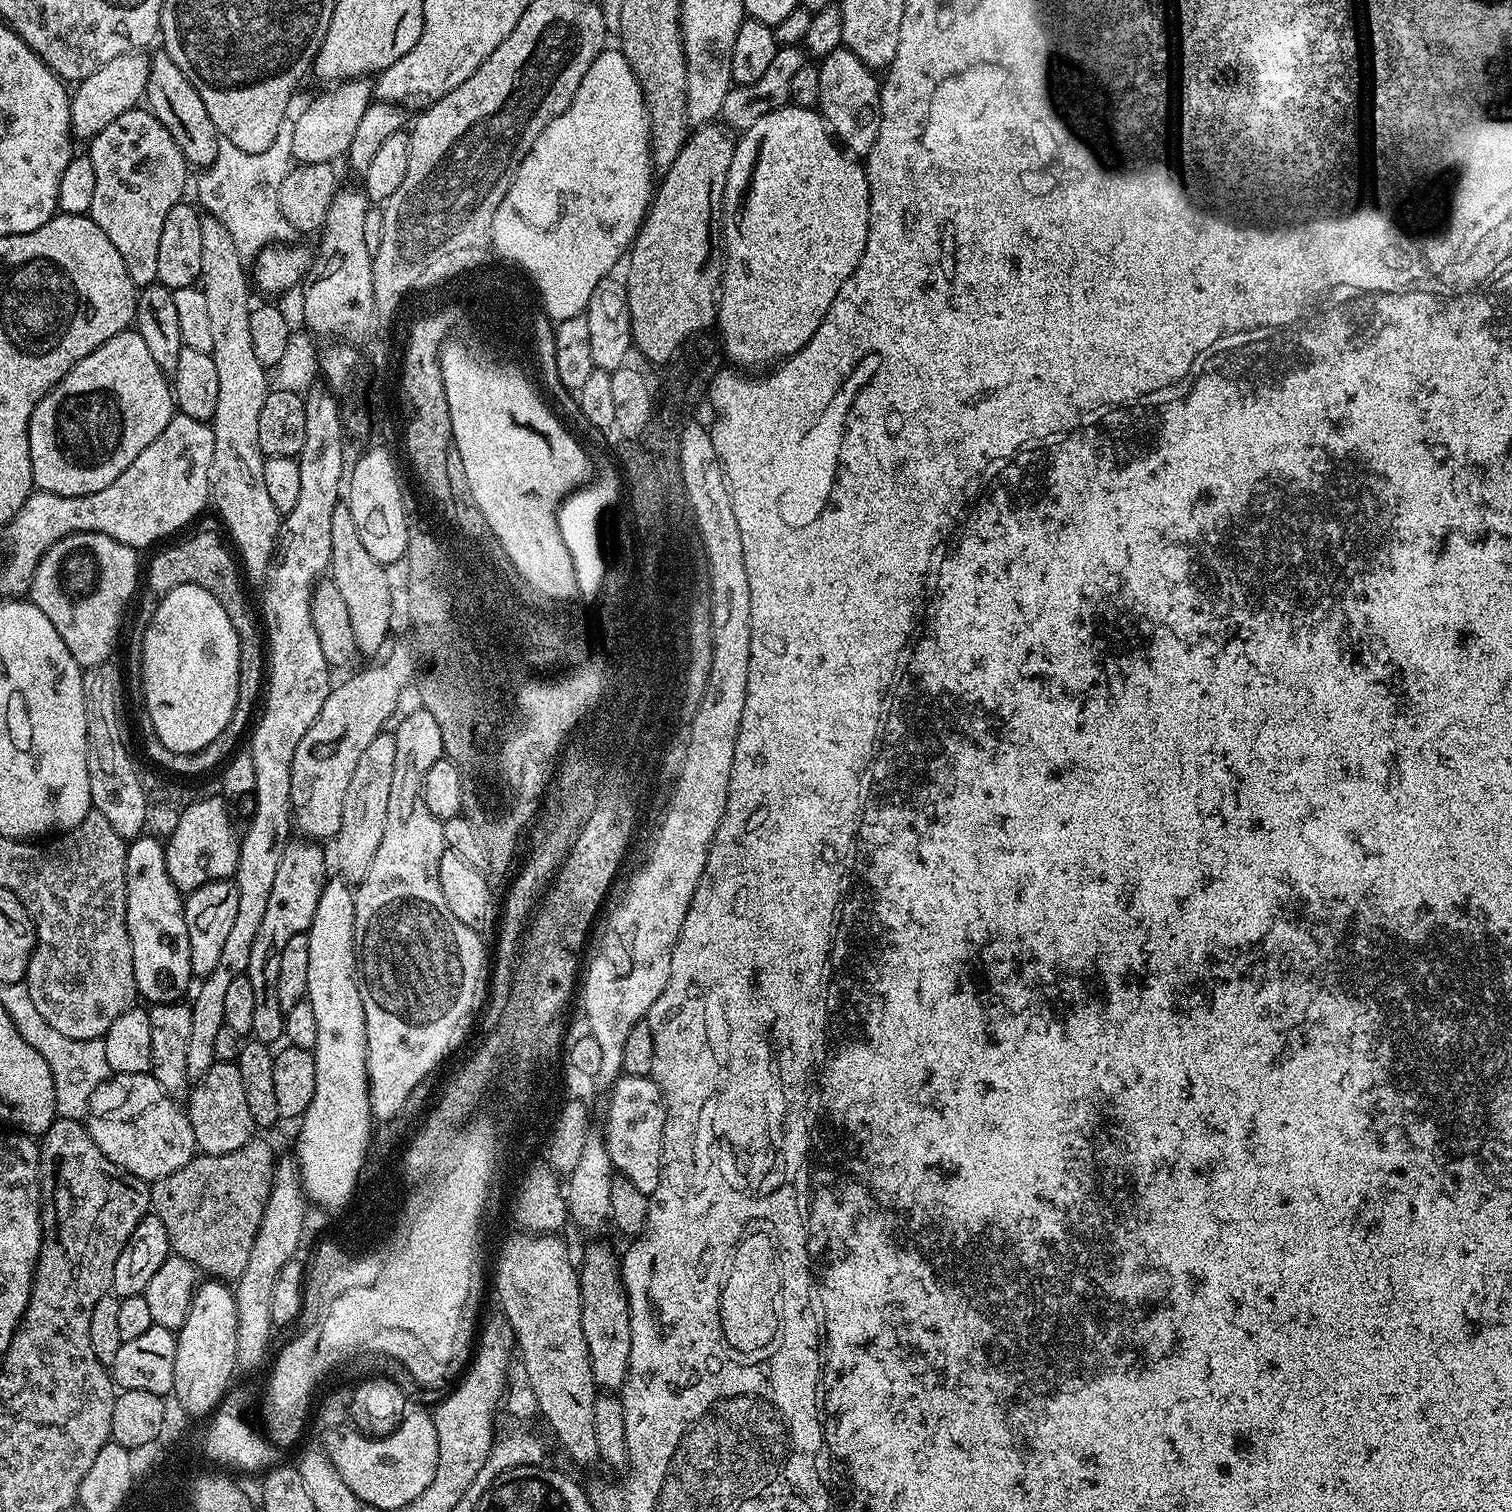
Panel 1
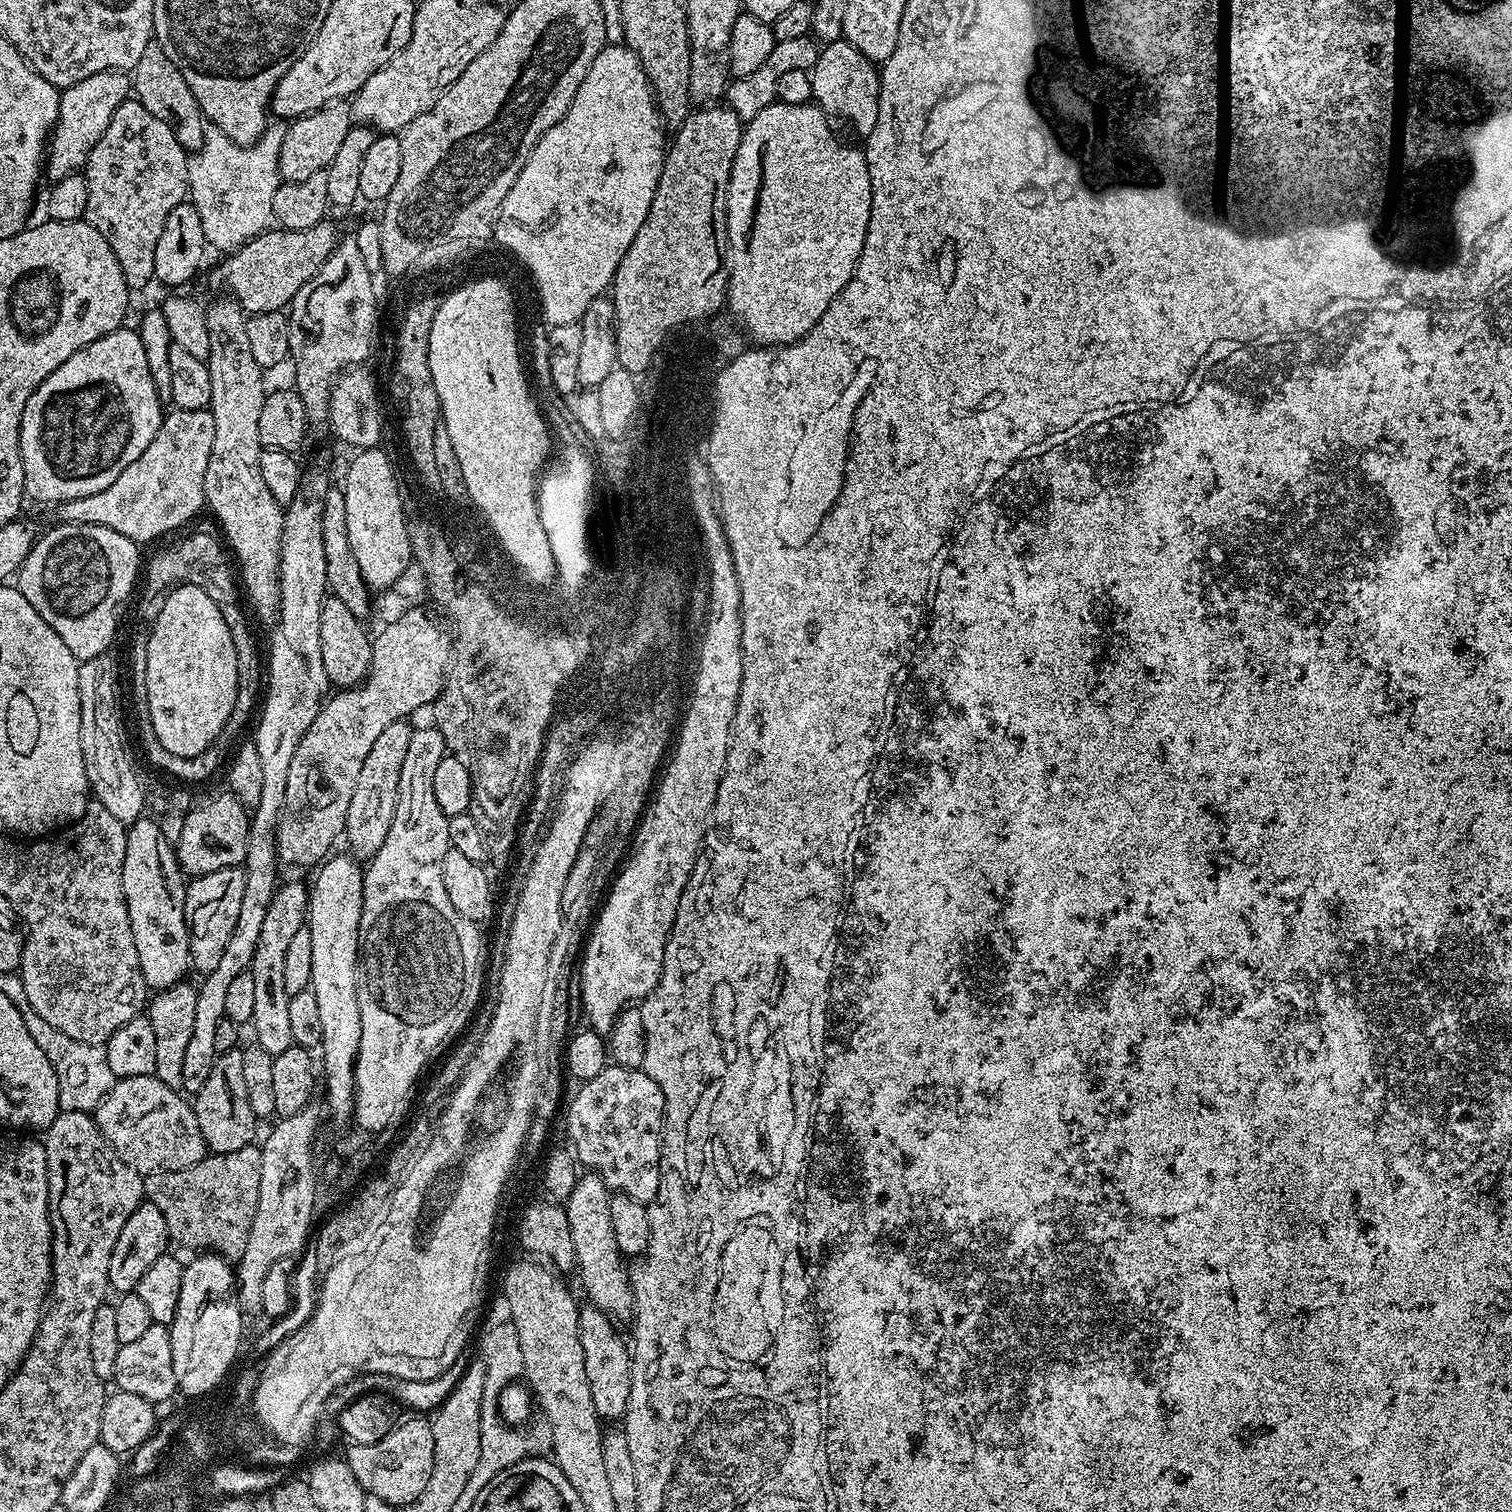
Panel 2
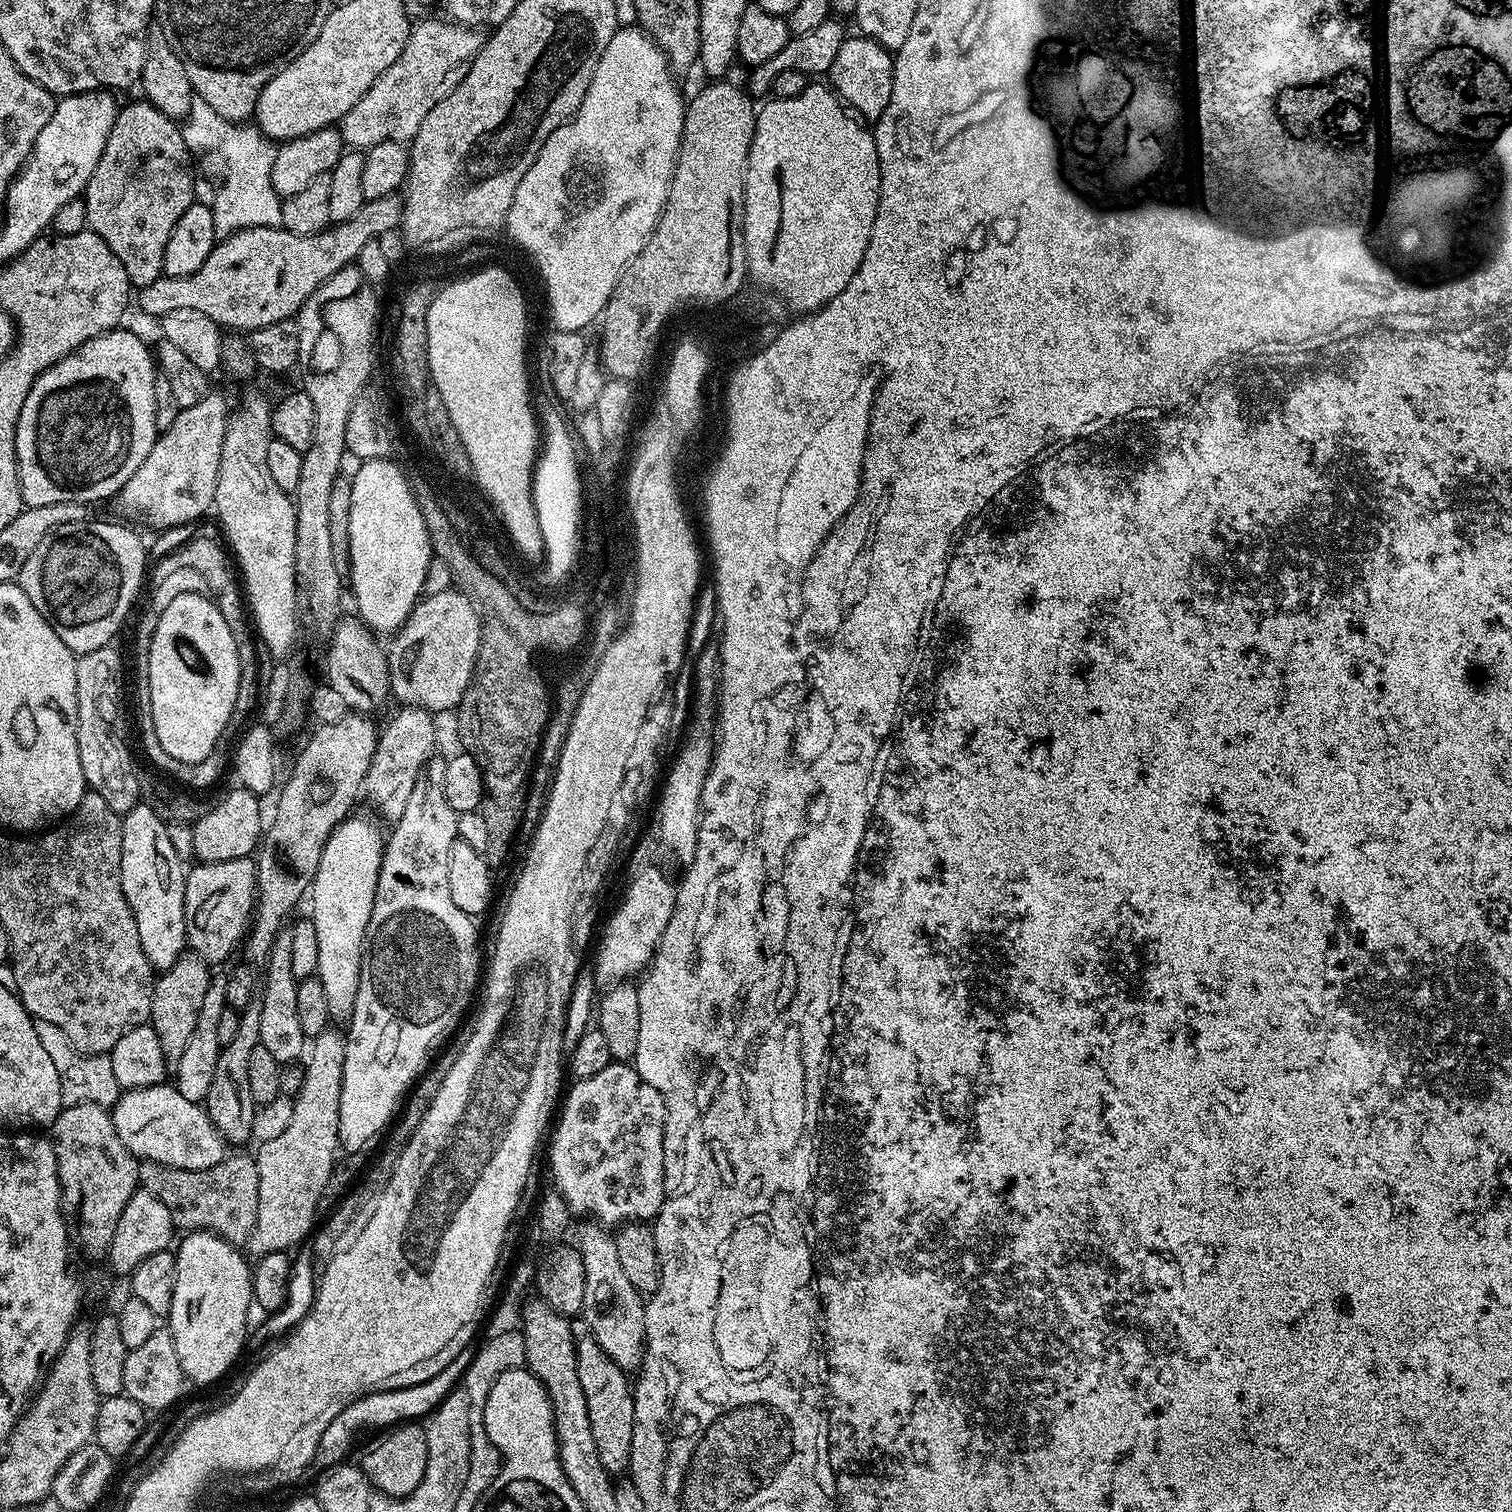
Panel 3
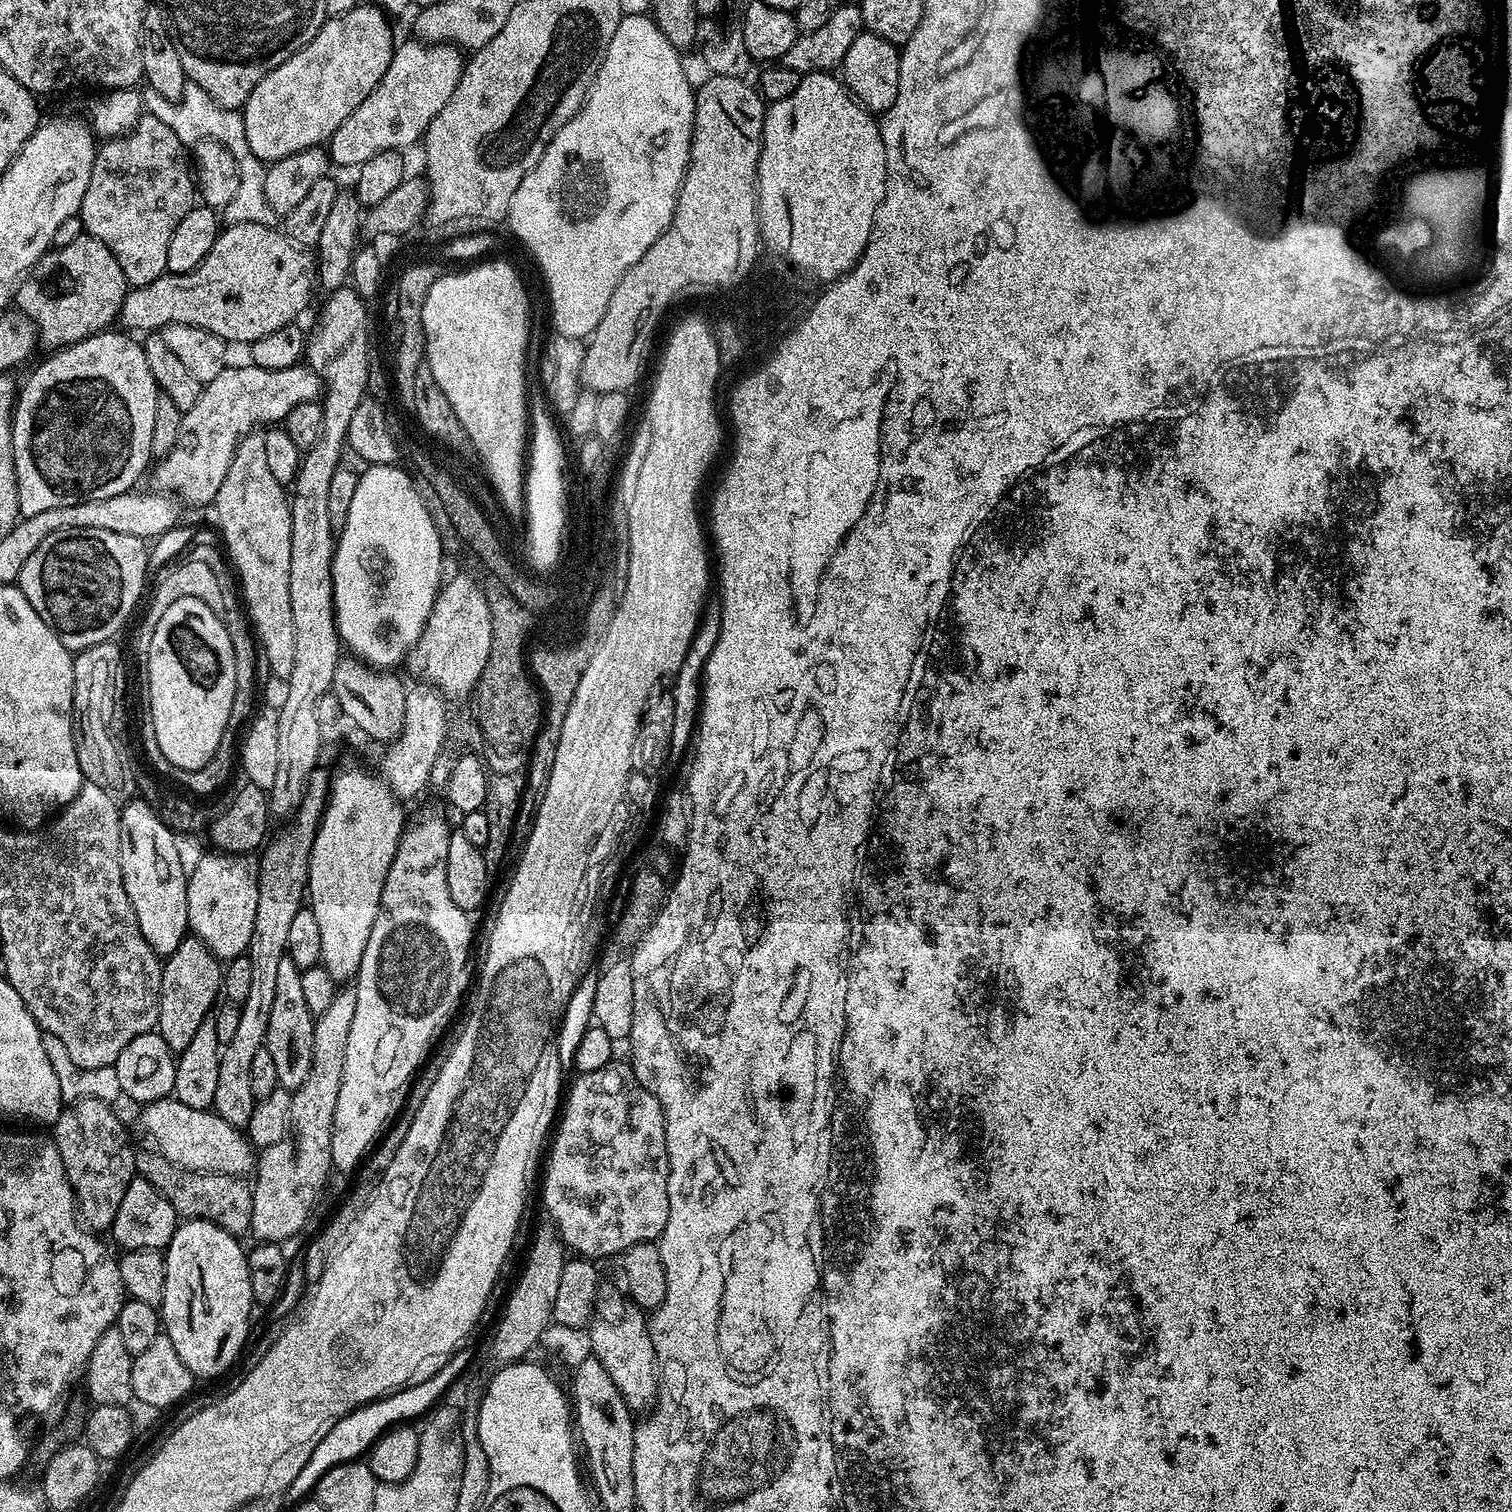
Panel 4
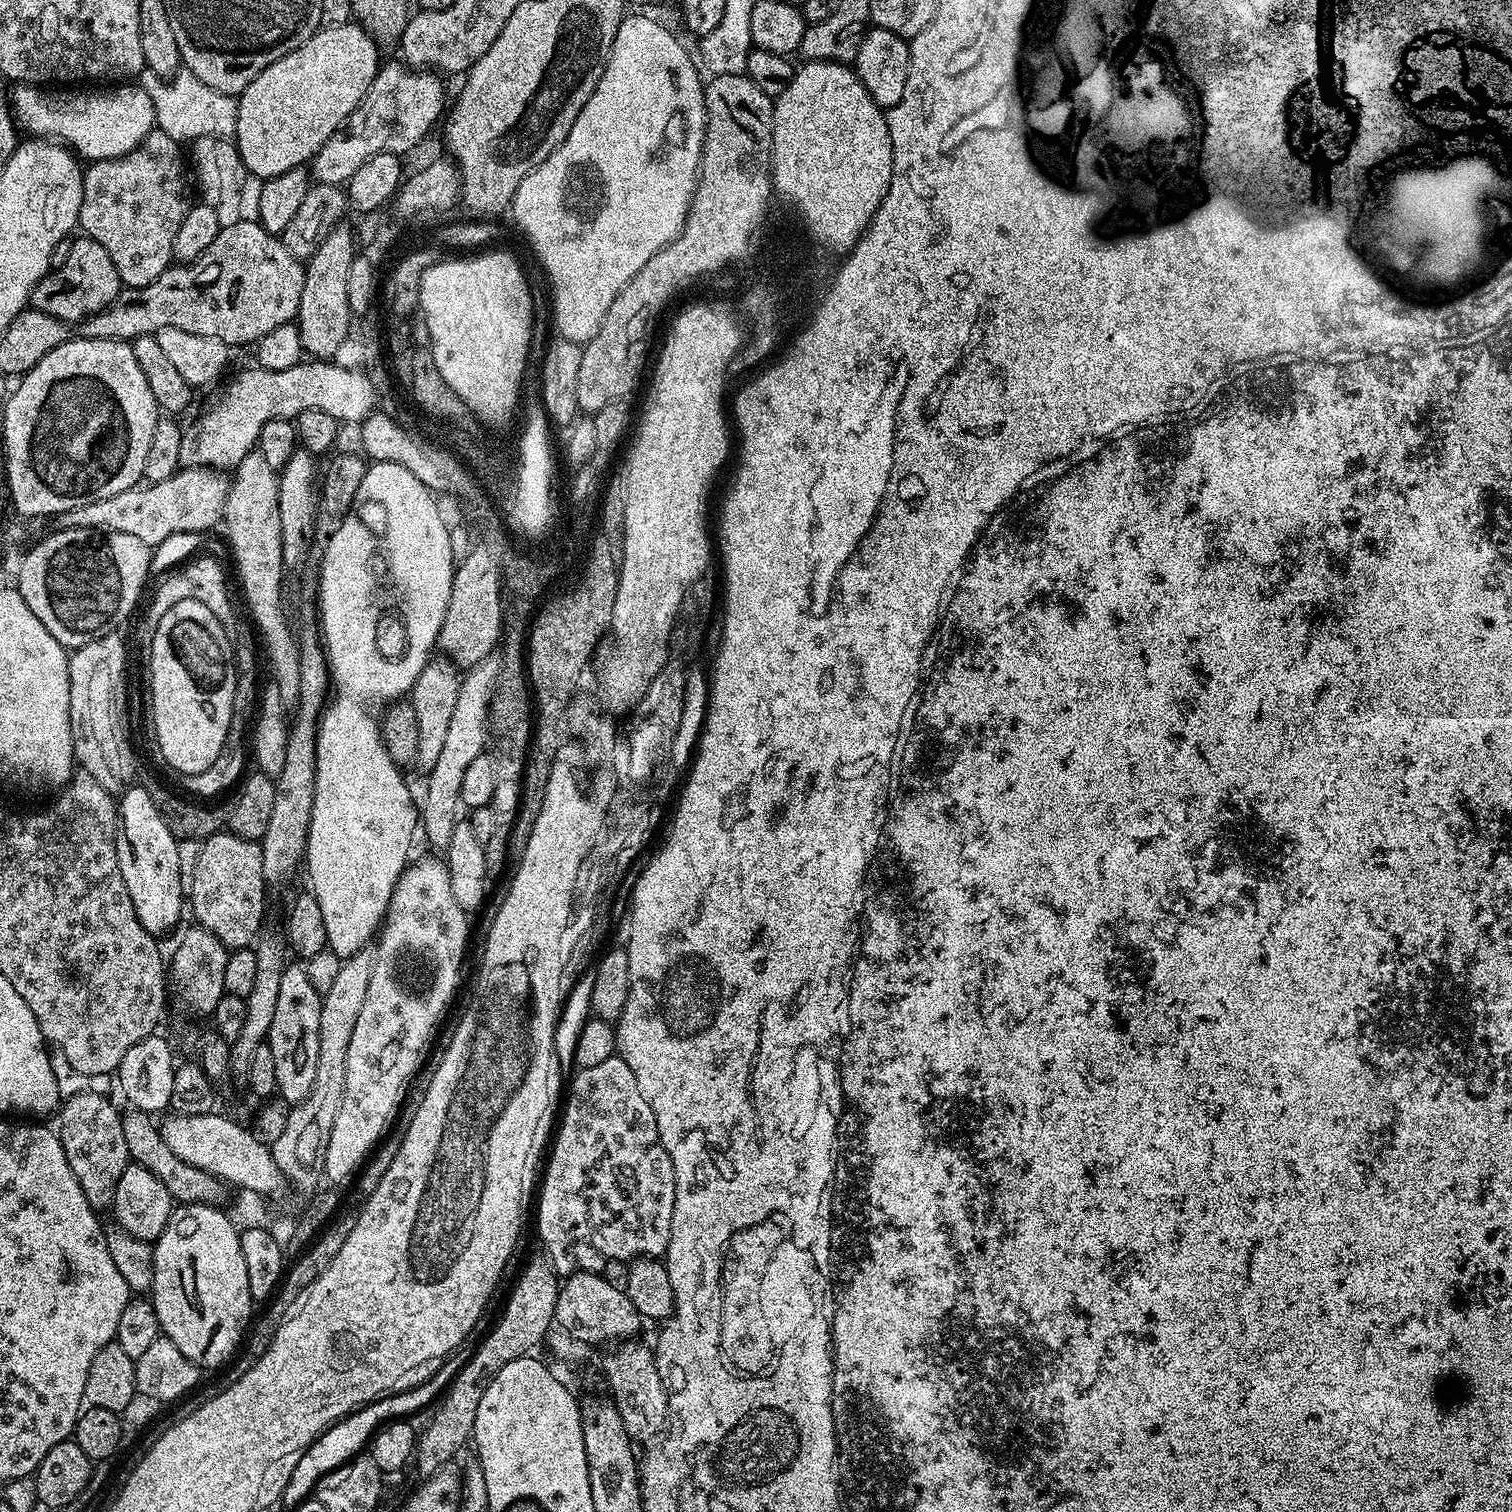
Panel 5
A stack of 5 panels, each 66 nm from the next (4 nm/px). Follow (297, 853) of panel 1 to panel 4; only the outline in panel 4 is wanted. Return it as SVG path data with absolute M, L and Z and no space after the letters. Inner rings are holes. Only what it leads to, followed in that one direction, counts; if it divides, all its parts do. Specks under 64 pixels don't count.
M284 955L278 966L274 1003L270 1010L270 1022L266 1026L264 1047L274 1057L274 1066L278 1069L280 1087L295 1090L306 1082L306 1074L310 1074L310 1058L314 1058L314 1026L315 1019L306 1006L306 997L302 991L302 969L294 966L294 962Z

